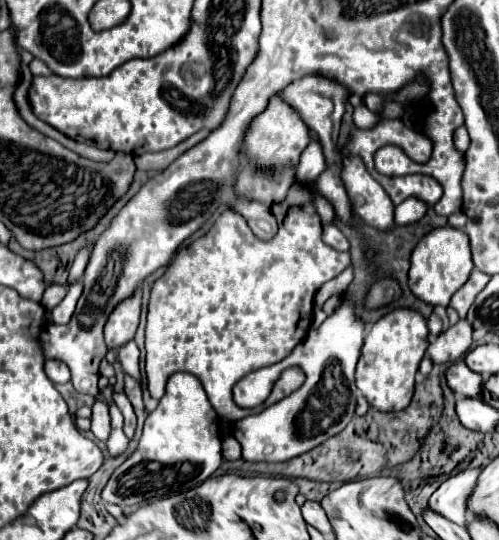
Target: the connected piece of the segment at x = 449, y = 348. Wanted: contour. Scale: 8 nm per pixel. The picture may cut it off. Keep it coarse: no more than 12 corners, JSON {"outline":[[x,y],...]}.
{"outline":[[459,320],[427,348],[435,366],[459,360],[471,346],[471,324]]}

